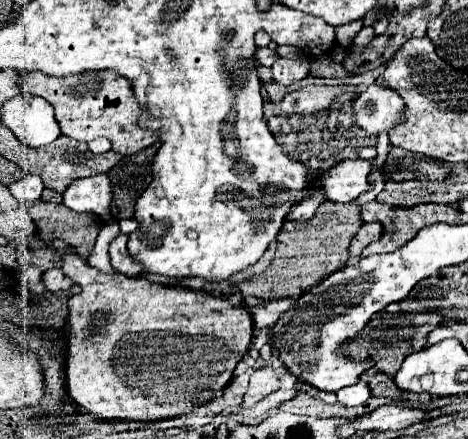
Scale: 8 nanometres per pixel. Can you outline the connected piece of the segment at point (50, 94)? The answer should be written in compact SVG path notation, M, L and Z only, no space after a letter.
M99 70L99 72L85 72L85 74L77 74L77 76L67 76L67 78L53 78L45 72L25 72L25 74L19 74L17 78L17 84L21 88L23 94L33 94L33 96L41 96L41 98L47 98L51 102L51 106L55 108L55 120L59 122L59 128L61 128L61 134L63 136L69 136L73 140L83 140L83 142L91 142L95 140L97 136L105 136L111 140L113 144L113 150L119 152L119 154L137 154L139 150L155 144L159 140L159 134L157 132L151 132L147 128L141 128L137 124L139 120L139 102L133 94L133 86L131 82L121 76L119 72L115 70Z

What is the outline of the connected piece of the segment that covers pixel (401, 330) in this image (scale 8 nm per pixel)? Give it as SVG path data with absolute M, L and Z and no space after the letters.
M397 312L397 314L377 314L369 326L363 330L363 334L359 334L359 338L355 338L355 342L349 342L345 346L347 354L351 354L351 358L355 360L365 360L365 358L373 358L377 362L377 370L387 374L387 376L395 376L395 370L401 366L401 362L405 360L405 356L419 352L427 346L427 334L431 330L435 330L439 324L443 324L443 316L437 312L423 312L423 314L405 314L405 312Z

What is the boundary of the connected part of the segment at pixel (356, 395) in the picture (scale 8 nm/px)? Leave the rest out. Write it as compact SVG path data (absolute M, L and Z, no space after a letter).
M359 380L359 382L355 382L355 384L337 392L337 398L343 406L361 406L369 400L369 396L371 396L369 386L363 380Z

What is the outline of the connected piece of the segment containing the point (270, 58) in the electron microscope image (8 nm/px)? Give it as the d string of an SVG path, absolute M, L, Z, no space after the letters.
M257 48L255 60L257 60L261 66L271 66L271 64L277 60L277 54L275 54L275 50L271 50L271 48Z

